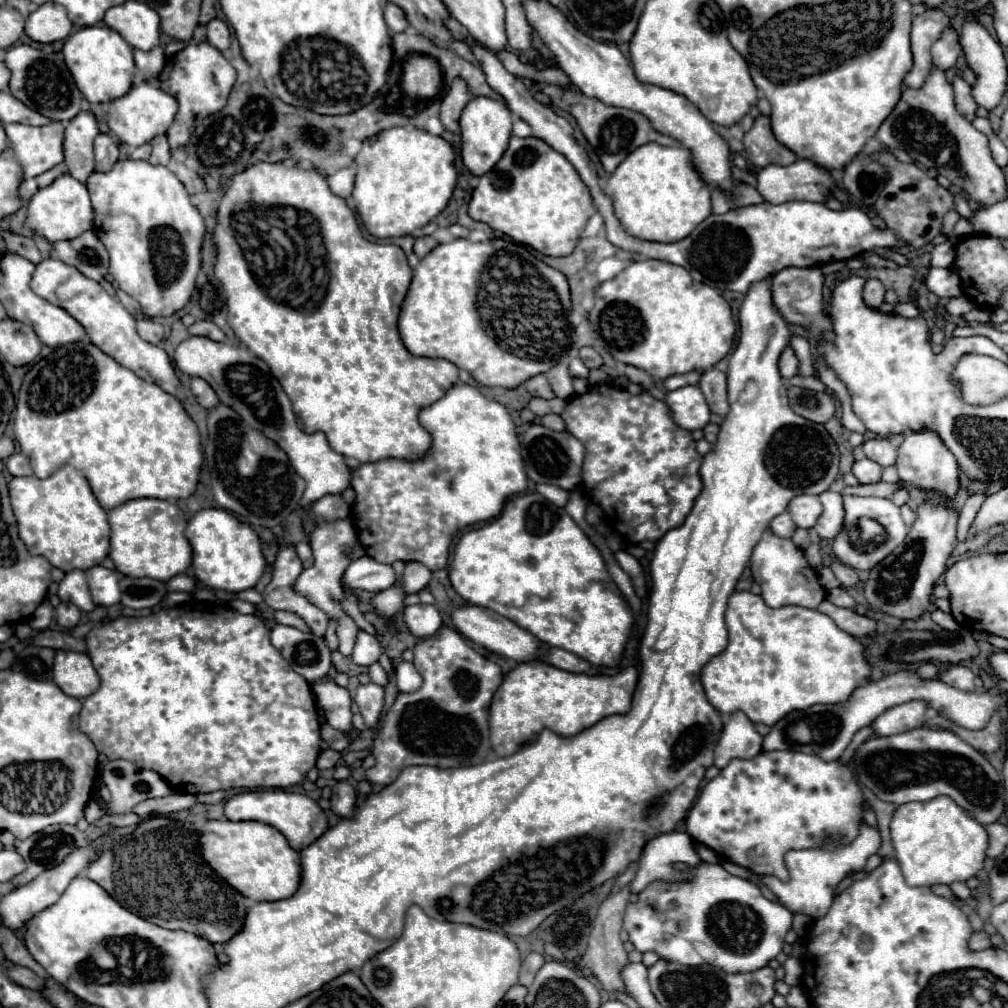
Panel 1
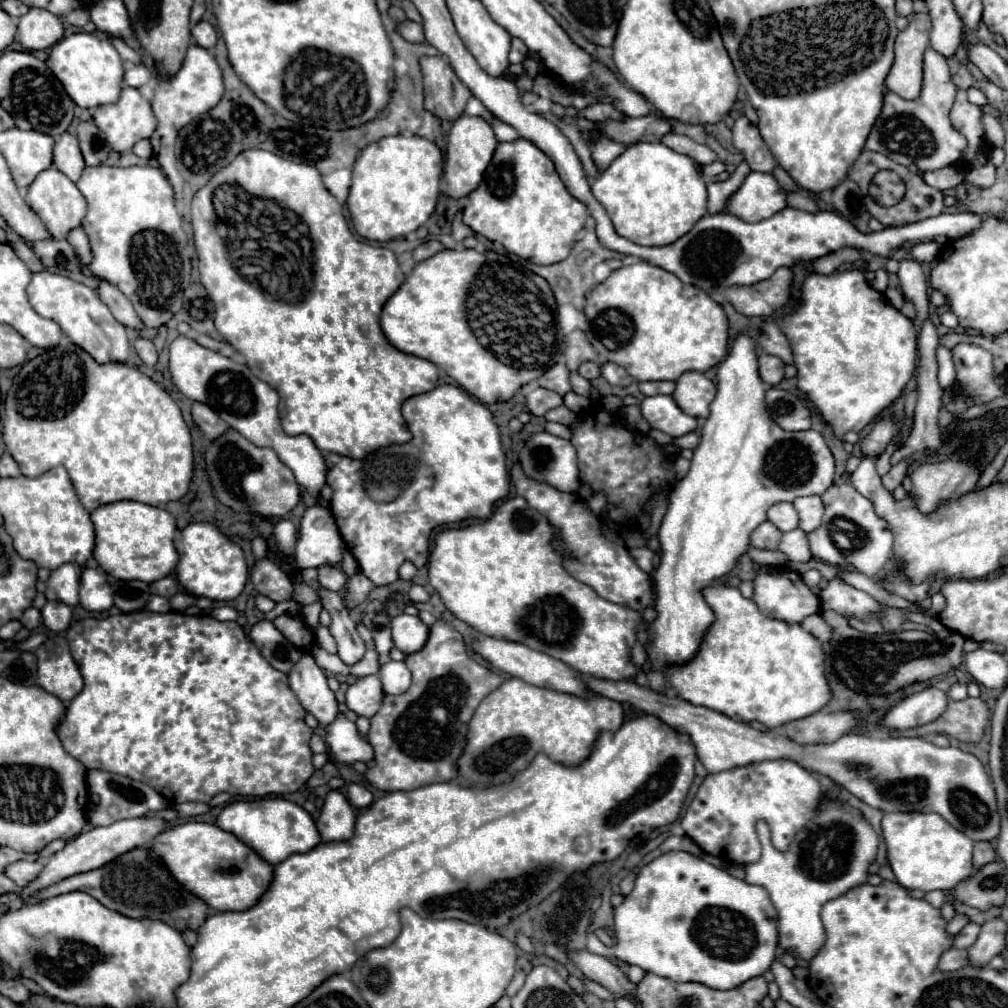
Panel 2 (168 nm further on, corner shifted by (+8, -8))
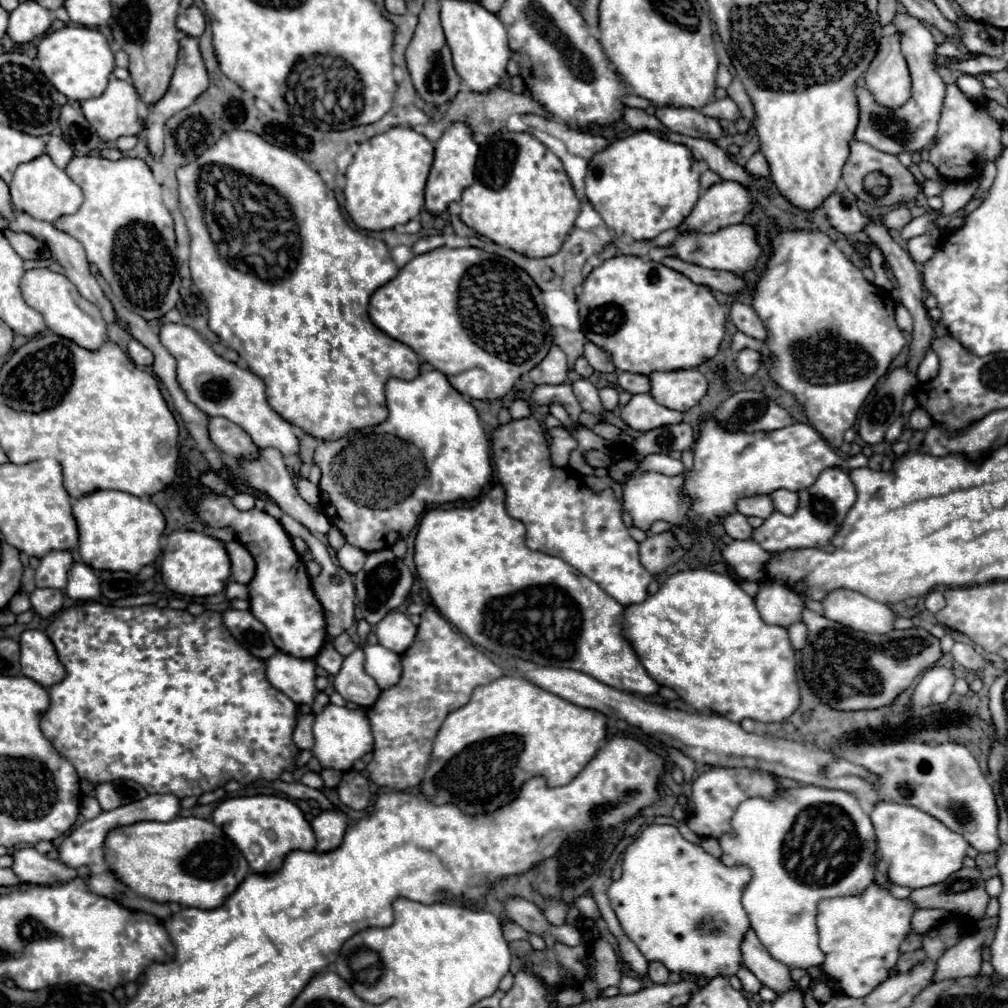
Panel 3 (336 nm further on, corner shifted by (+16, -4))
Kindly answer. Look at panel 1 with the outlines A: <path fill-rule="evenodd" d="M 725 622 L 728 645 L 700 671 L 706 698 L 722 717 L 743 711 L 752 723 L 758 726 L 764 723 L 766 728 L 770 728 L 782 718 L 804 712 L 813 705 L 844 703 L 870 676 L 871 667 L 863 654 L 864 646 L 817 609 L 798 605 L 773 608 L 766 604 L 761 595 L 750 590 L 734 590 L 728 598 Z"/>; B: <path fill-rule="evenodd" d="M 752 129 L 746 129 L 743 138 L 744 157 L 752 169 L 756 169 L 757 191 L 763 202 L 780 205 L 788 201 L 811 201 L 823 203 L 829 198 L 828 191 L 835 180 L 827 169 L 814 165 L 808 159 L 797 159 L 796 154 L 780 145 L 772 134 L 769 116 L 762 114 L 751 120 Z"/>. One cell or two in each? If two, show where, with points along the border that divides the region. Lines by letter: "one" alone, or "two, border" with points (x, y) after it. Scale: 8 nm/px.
A: one
B: two, border (797, 159), (785, 165), (771, 162), (756, 171)

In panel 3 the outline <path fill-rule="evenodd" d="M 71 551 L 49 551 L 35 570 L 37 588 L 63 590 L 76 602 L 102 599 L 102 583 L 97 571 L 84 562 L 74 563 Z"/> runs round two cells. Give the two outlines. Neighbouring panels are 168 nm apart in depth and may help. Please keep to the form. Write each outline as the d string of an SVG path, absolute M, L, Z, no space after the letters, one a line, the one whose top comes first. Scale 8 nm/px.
M49 551L35 570L35 584L37 588L51 588L52 590L65 590L68 572L74 560L71 551Z
M84 562L73 563L64 592L78 603L102 599L102 583L97 571Z

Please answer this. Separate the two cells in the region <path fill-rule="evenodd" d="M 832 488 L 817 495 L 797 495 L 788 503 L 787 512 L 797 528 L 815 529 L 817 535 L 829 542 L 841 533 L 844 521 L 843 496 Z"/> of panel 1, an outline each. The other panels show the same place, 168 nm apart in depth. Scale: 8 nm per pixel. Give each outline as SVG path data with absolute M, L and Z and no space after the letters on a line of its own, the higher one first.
M832 488L820 492L817 496L822 510L813 529L816 530L817 535L825 542L834 539L838 533L841 533L841 528L843 528L843 496L840 490L834 491L835 489Z
M797 495L788 503L787 512L792 516L797 528L814 528L821 515L821 503L817 495Z

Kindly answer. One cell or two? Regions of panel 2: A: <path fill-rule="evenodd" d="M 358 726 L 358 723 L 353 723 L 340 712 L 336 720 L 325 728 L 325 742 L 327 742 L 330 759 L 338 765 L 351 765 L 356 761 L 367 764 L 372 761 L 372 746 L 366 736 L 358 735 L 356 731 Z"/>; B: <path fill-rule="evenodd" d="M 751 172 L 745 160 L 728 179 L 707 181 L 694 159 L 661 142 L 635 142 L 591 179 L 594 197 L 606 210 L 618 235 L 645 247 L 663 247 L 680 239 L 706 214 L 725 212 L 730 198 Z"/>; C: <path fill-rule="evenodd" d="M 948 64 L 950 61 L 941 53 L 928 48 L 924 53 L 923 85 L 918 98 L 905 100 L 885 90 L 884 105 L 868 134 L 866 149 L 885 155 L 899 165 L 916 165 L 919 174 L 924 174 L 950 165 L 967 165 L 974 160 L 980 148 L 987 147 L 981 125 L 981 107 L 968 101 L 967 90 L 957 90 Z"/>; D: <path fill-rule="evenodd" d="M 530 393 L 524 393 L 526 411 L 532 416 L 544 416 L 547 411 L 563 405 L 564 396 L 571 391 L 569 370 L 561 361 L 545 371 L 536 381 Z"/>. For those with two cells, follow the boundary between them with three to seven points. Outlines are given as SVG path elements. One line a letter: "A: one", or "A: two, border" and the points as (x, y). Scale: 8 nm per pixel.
A: one
B: two, border (708, 181), (705, 185), (707, 213)
C: two, border (957, 90), (948, 116), (951, 124), (967, 140), (967, 146), (962, 153), (962, 162)
D: two, border (535, 385), (553, 390), (563, 397)

